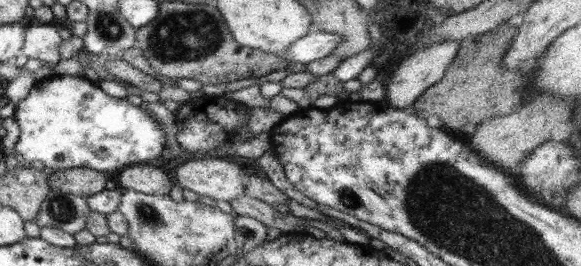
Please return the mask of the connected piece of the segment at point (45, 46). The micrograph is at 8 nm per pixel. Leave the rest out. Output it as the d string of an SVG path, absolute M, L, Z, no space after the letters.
M31 22L25 28L22 53L30 59L40 59L42 63L56 66L61 60L60 44L63 42L54 23L40 24Z

